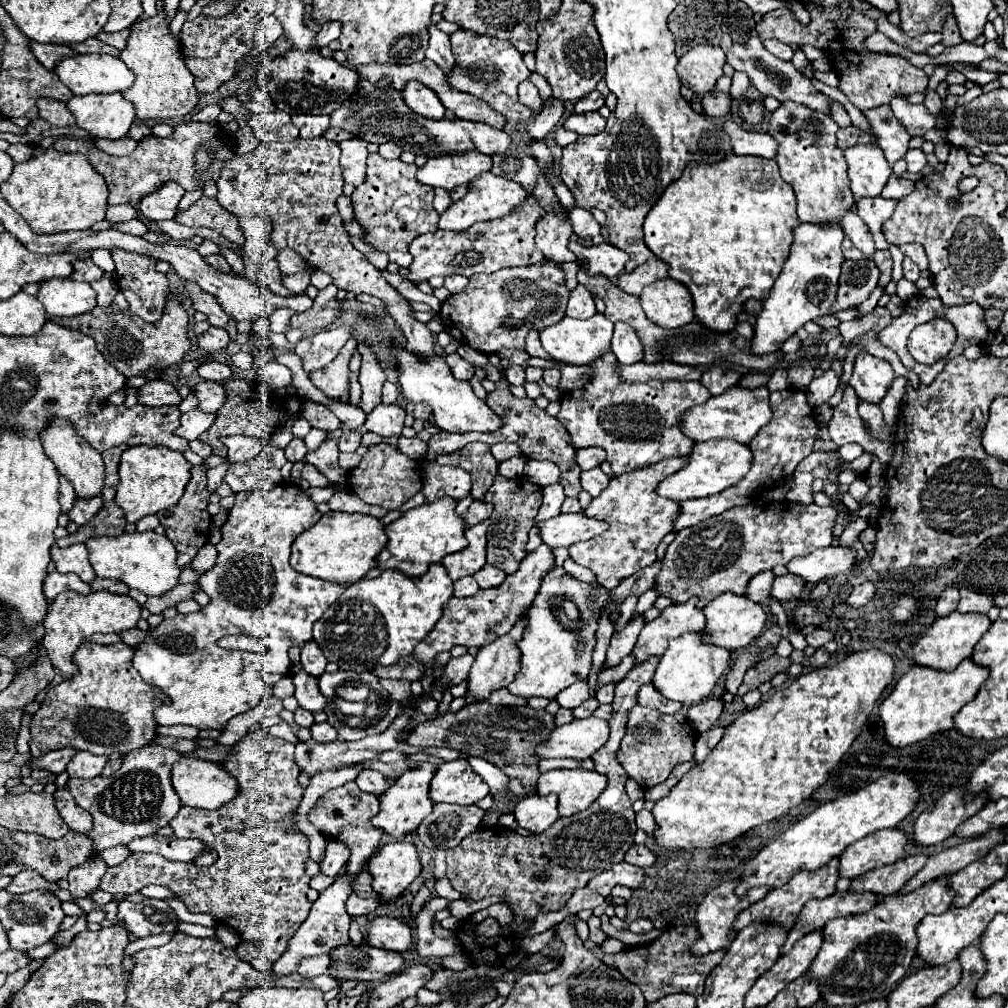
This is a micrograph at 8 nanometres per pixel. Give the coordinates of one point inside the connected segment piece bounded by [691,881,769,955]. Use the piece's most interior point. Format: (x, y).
(719, 909)

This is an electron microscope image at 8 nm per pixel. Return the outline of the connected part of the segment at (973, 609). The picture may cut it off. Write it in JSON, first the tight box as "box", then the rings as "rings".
{"box":[957,589,993,615],"rings":[[[961,589],[961,601],[957,611],[959,613],[981,613],[987,615],[987,611],[993,607],[993,597],[981,595],[969,589]]]}

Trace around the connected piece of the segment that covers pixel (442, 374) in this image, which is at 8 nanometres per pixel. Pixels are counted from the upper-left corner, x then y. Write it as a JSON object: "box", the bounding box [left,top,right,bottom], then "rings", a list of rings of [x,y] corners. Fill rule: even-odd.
{"box":[395,347,503,433],"rings":[[[401,347],[395,349],[399,353],[397,371],[399,371],[403,395],[407,397],[407,401],[423,401],[431,405],[433,421],[437,423],[439,429],[449,433],[461,433],[461,421],[475,421],[475,431],[495,431],[503,425],[503,421],[487,407],[487,403],[473,393],[469,381],[457,381],[451,375],[451,369],[447,369],[447,363],[441,357],[433,357],[431,361],[425,361]],[[459,383],[463,383],[463,389],[453,393],[455,387],[459,387]]]}

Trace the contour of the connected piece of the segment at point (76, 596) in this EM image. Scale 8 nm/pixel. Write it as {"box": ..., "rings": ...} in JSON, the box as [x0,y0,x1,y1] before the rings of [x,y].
{"box":[41,591,141,675],"rings":[[[67,591],[67,593],[61,593],[51,603],[49,613],[43,621],[45,637],[41,643],[47,649],[47,657],[51,659],[53,667],[65,675],[73,675],[77,671],[73,655],[87,635],[119,633],[123,629],[131,629],[137,625],[139,615],[141,615],[141,607],[129,595],[115,595],[109,591],[93,591],[89,595],[81,595],[81,593]]]}

